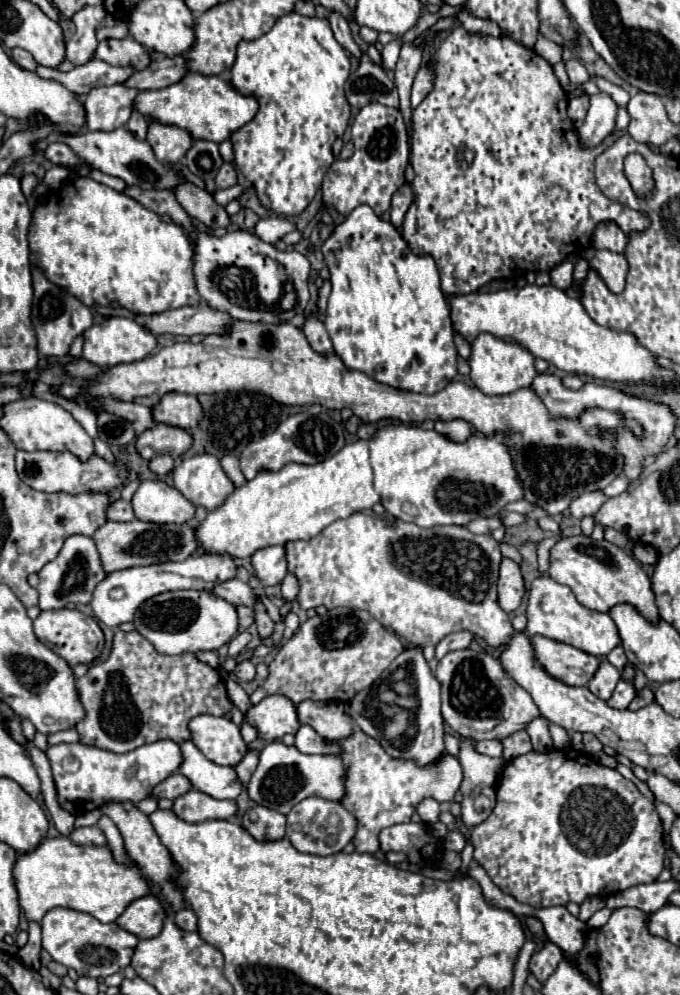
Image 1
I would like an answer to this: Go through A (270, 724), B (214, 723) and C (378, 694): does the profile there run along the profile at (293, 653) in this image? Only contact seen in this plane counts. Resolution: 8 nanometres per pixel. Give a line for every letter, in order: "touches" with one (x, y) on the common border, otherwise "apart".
A: touches (277, 694)
B: apart
C: touches (379, 675)

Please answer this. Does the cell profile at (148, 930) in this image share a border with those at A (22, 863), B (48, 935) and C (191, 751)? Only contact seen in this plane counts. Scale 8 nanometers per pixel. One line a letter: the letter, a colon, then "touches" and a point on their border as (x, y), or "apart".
A: touches (129, 905)
B: touches (127, 930)
C: apart

